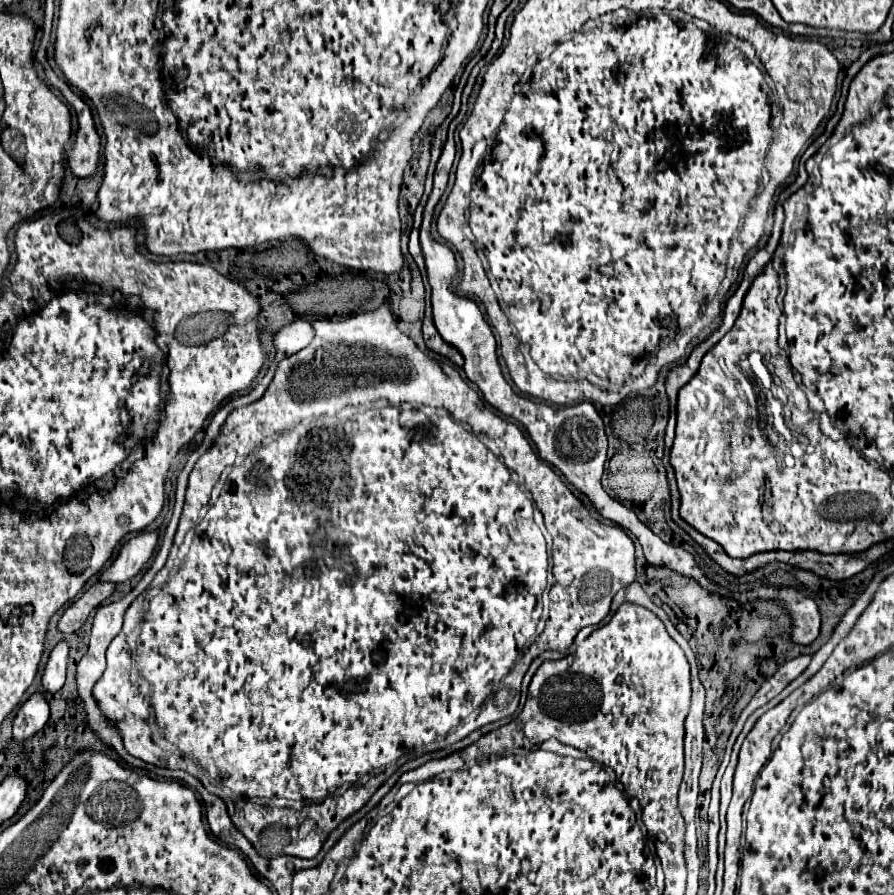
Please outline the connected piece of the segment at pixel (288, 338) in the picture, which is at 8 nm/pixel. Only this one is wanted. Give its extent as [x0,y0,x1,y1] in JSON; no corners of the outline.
[273,320,313,362]

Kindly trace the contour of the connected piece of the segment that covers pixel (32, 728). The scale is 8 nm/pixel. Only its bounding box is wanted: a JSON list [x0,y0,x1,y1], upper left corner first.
[13,694,49,742]

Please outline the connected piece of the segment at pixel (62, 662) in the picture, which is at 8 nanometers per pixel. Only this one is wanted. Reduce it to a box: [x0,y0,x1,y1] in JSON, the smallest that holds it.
[41,642,69,694]

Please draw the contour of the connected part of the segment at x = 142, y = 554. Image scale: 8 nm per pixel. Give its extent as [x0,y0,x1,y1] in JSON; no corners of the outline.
[101,532,157,582]

